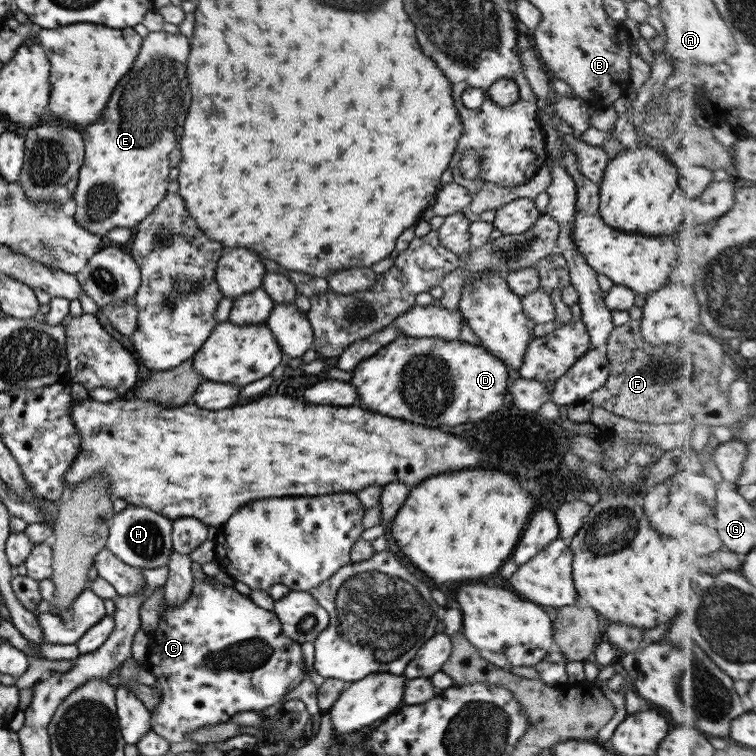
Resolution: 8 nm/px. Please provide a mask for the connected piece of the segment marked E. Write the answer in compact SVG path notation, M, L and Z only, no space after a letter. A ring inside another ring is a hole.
M166 31L149 32L143 38L138 56L132 68L110 95L100 122L86 125L83 133L85 144L84 162L79 169L79 179L74 189L73 199L76 201L74 220L84 231L91 234L107 236L114 228L136 227L160 201L166 196L168 182L171 180L169 158L170 152L179 146L182 138L182 122L190 104L190 88L186 78L186 62L190 52L189 38Z

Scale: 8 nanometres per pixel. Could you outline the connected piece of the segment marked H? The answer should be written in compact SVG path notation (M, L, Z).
M128 505L111 518L109 535L105 547L111 550L122 562L141 569L154 569L166 566L173 553L173 520L148 508Z

